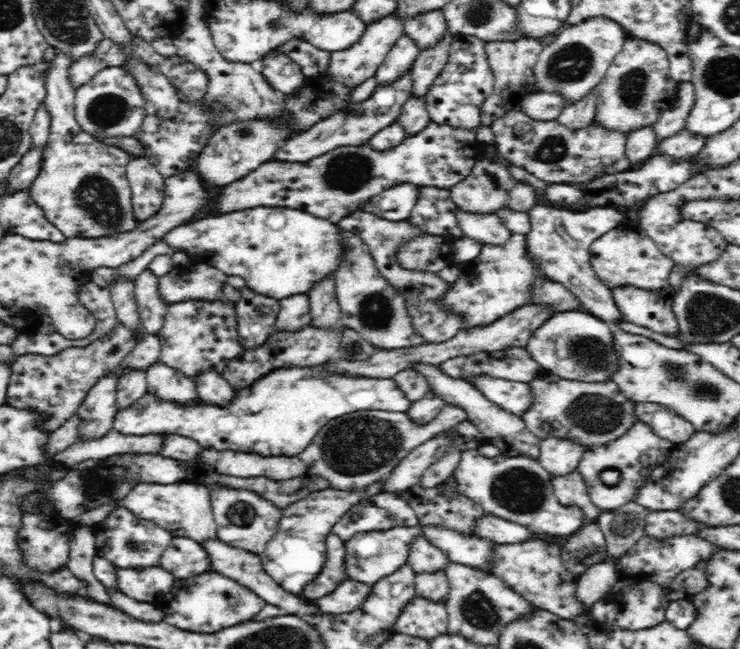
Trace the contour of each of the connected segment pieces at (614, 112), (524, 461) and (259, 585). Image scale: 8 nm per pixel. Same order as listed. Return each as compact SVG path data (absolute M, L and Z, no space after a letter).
M628 38L597 86L594 122L628 134L644 126L653 126L677 97L679 83L670 76L667 56L657 43Z
M466 450L461 454L454 476L459 484L459 493L480 504L488 515L524 525L530 532L570 536L586 524L582 509L558 502L553 490L553 478L542 468L539 460L502 454L485 458L479 450Z
M214 538L214 540L204 540L201 545L202 548L208 551L210 562L212 562L212 570L240 582L242 586L246 586L246 588L252 590L254 594L258 594L260 598L264 598L268 604L274 604L274 606L277 607L280 606L284 612L288 612L288 614L298 614L308 620L314 620L322 613L318 605L296 600L294 594L286 594L286 591L282 590L282 588L278 586L278 583L264 570L261 557L258 554L242 550L241 548L228 546L217 538Z

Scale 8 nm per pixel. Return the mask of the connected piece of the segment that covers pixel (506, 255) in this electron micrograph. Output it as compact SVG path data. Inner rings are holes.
M513 233L504 243L482 244L478 258L461 266L461 275L445 292L444 303L449 310L457 311L465 318L465 329L488 326L505 314L530 304L534 288L539 288L541 282L548 279L544 270L528 257L526 239L526 234Z

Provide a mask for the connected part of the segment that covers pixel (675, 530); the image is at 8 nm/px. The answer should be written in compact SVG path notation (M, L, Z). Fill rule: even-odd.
M658 510L648 514L644 532L646 536L662 541L674 536L696 535L698 530L706 528L708 527L699 525L699 522L692 522L680 511Z

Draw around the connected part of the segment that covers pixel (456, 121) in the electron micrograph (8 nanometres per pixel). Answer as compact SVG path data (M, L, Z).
M458 35L450 44L448 62L430 86L426 94L426 109L434 123L450 127L478 130L481 123L481 107L494 90L494 75L485 52L487 43L474 36Z

